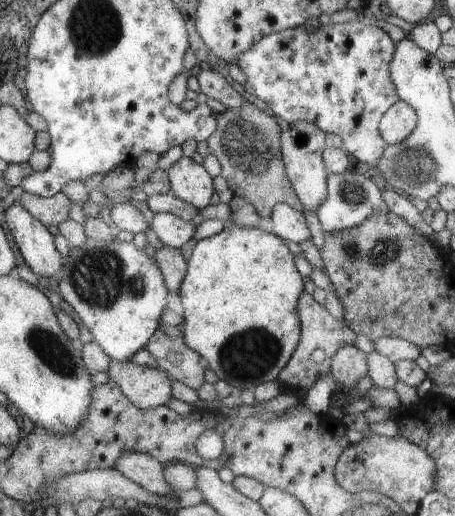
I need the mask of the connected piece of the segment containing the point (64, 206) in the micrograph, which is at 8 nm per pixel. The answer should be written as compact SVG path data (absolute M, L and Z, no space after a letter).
M60 191L47 198L23 192L20 195L19 205L47 228L49 225L57 226L68 218L71 202Z

